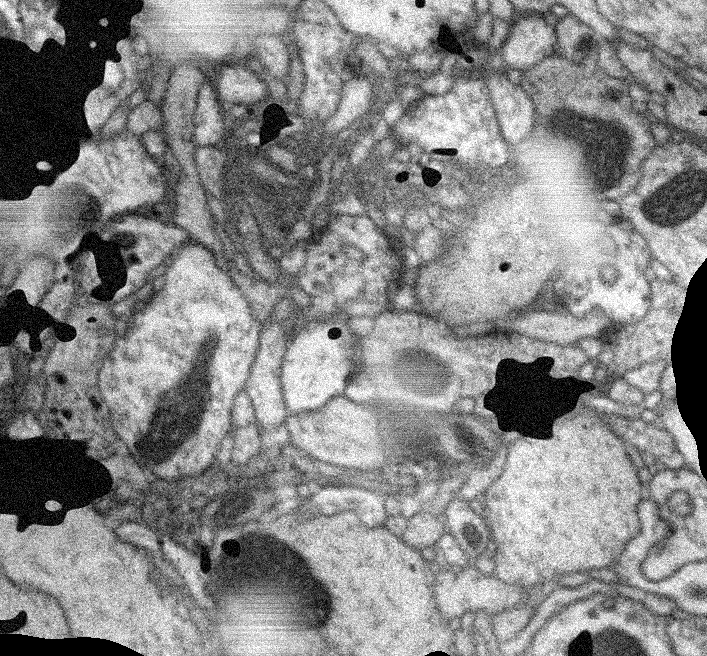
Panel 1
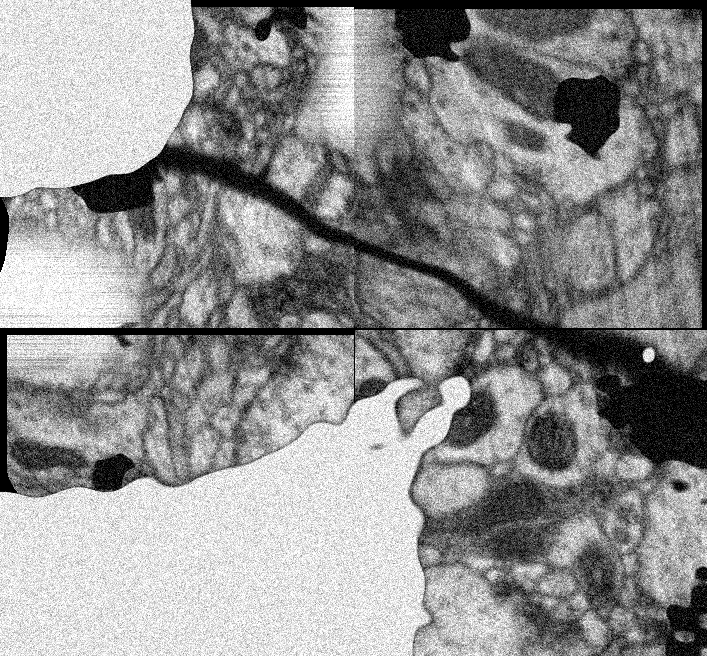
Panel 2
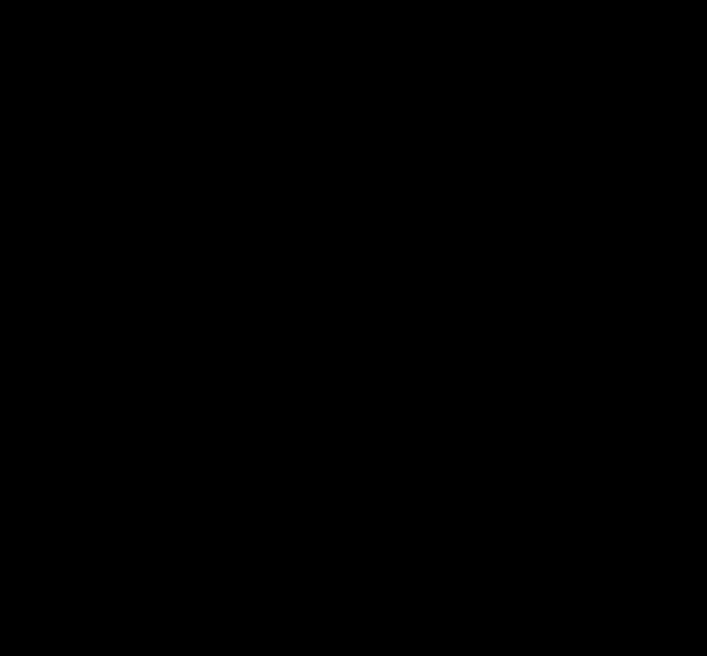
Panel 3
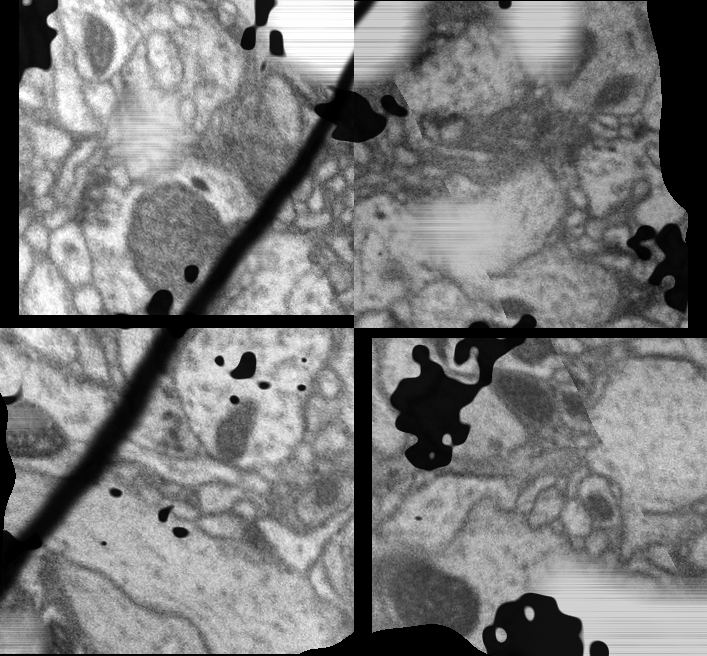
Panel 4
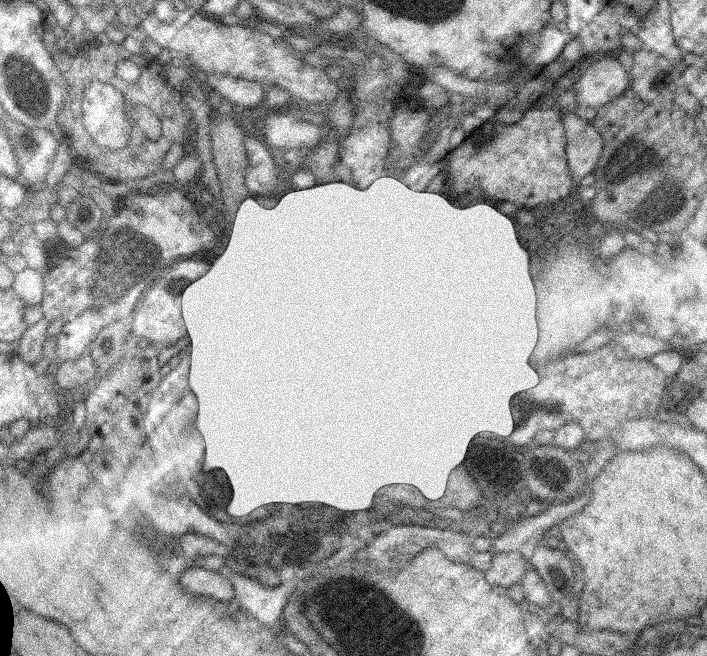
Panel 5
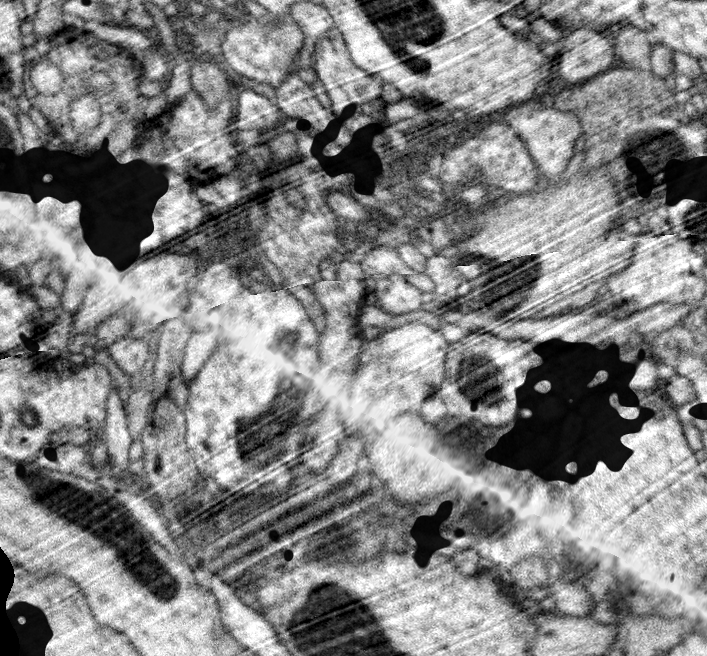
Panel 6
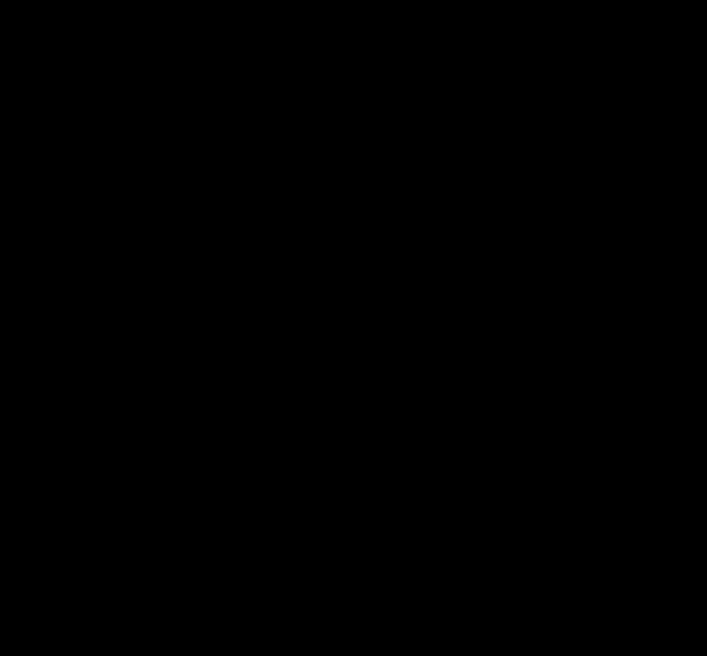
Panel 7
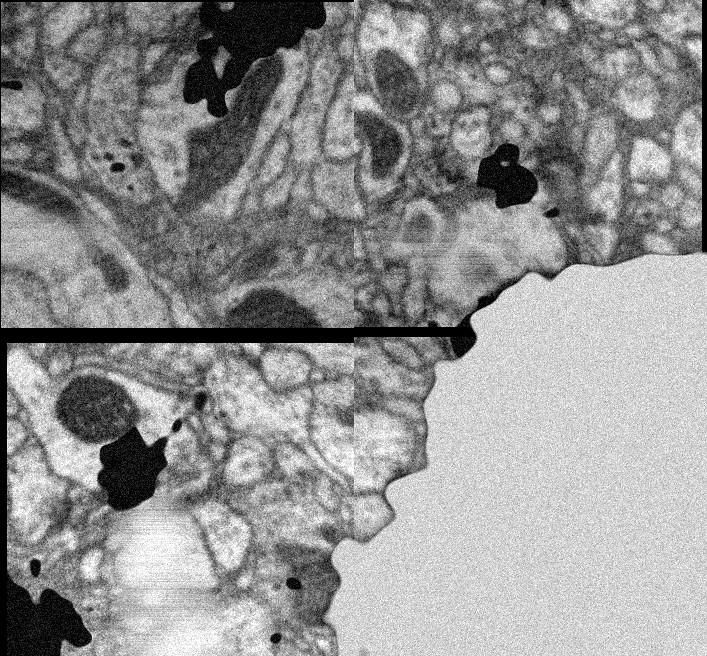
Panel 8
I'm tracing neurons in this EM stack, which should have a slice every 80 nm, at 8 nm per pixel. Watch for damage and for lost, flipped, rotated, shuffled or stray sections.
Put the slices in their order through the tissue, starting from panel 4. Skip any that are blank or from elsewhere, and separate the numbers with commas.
4, 5, 1, 8, 6, 2

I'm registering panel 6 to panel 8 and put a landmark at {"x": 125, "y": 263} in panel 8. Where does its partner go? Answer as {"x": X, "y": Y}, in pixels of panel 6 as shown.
{"x": 170, "y": 568}

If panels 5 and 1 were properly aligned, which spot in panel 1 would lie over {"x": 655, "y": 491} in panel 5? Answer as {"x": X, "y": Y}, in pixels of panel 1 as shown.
{"x": 573, "y": 462}

